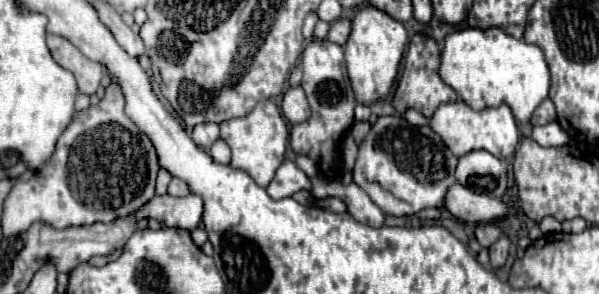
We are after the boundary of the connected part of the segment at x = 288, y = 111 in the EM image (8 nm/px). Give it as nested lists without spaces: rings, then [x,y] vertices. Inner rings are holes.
[[[289,87],[285,91],[281,111],[289,123],[303,123],[311,115],[309,105],[307,105],[307,97],[301,87]]]

